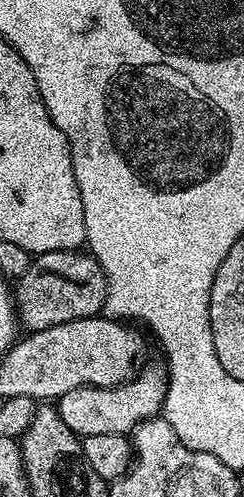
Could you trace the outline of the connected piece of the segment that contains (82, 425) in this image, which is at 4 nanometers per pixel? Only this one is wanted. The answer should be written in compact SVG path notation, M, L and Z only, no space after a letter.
M164 364L149 365L140 370L137 376L122 385L115 387L79 387L75 391L67 391L58 398L57 408L60 418L71 431L81 438L91 435L111 435L112 433L132 434L137 426L150 421L165 408L167 395L167 369Z

